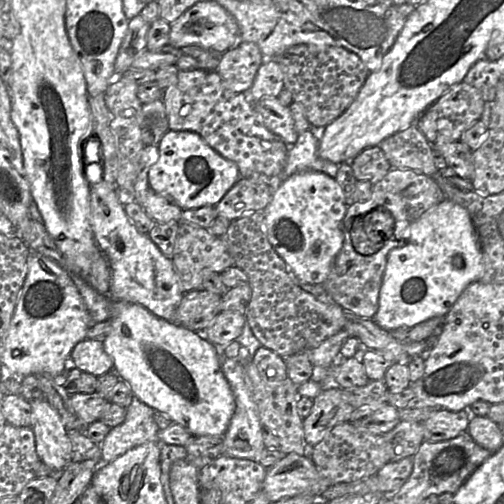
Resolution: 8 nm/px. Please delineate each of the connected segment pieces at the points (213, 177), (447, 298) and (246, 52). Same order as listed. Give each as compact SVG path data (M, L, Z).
M168 130L158 149L159 159L148 171L149 187L182 209L216 207L240 178L237 164L220 155L196 132Z
M445 199L413 222L405 233L404 245L388 253L379 292L379 307L373 320L382 329L392 331L399 327L412 328L432 317L446 316L464 289L479 280L482 273L483 253L472 218L463 206Z
M241 42L220 55L218 74L235 92L248 91L264 56L254 42Z

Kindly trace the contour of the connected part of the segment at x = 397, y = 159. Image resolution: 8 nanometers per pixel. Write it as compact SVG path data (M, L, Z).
M417 124L385 138L379 147L392 168L411 169L432 178L440 173L434 163L432 145Z

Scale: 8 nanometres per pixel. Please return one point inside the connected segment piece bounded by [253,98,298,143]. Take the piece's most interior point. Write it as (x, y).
(277, 117)

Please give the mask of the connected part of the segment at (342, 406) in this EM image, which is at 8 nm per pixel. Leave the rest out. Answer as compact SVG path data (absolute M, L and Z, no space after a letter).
M338 386L323 389L313 399L310 414L303 419L305 439L310 446L318 444L332 428L349 421L355 408L345 399Z

